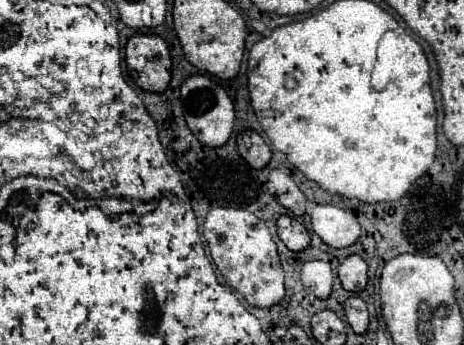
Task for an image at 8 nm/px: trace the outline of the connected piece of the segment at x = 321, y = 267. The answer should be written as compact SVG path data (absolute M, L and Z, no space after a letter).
M307 261L301 271L301 283L305 291L313 297L327 299L331 295L331 283L333 283L333 273L327 261Z

